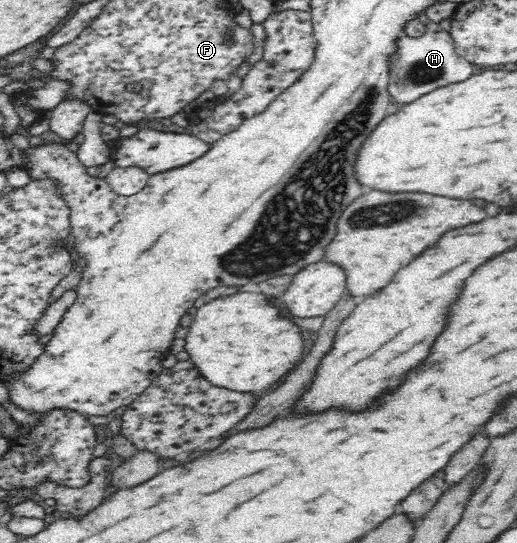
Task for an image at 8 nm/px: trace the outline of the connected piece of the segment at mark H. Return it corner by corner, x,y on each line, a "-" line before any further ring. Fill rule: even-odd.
433,22
424,26
424,33
419,37
403,35
394,41
396,49
387,59
389,95
399,103
413,103
421,95
427,95
449,83
456,84
459,81
465,81
475,73
476,66
456,52
453,38
449,32
443,31
441,25

